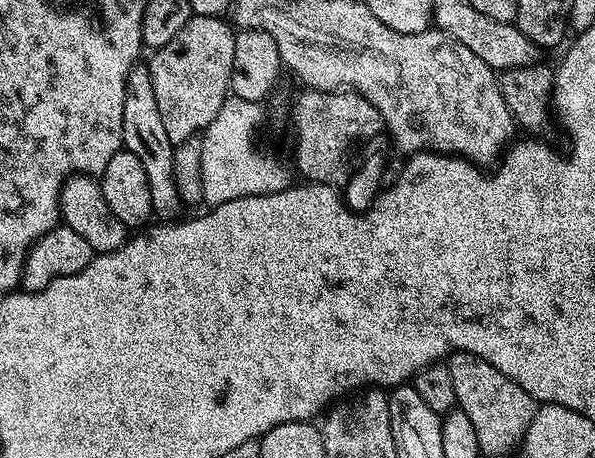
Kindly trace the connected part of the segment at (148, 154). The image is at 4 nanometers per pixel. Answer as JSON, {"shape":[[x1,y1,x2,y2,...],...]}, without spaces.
{"shape":[[139,63,132,67,124,91,124,135,122,144,125,152,136,155,144,166,144,175,148,175,148,191,152,191,152,207,159,214,174,213,180,209,182,200,176,191,176,179,172,175,174,145,164,132,164,123,160,123,160,111,156,107,156,91,152,91,150,66]]}

